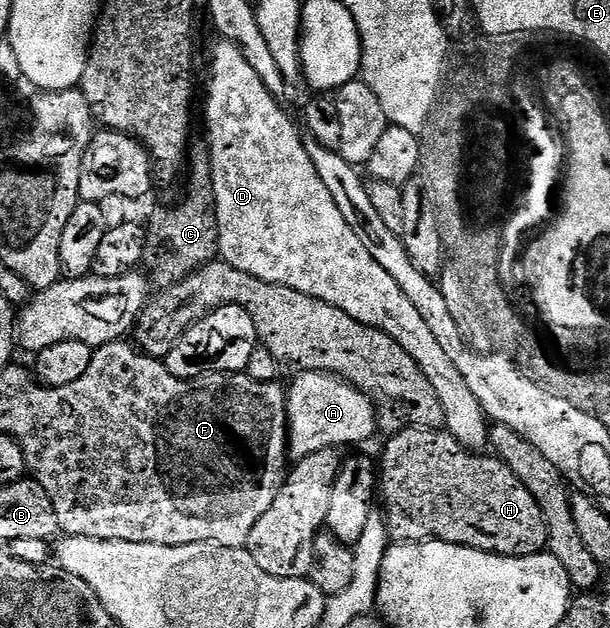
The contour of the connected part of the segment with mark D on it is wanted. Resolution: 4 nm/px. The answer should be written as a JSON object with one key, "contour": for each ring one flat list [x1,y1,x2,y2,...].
{"contour":[[224,39,218,43,211,56,206,139,211,150,222,263,253,274,253,278,321,298,345,310,349,318,392,336,429,378,439,399,445,431,471,452,482,453,491,439,492,425,481,402,437,343,417,306,377,266,373,254,361,246,353,226,345,222,345,214,337,210,333,194,329,194,303,145,300,125,291,121,238,46]]}

